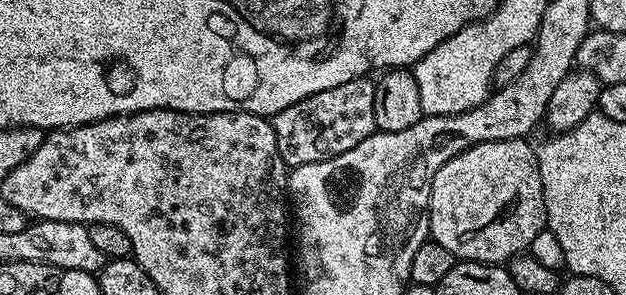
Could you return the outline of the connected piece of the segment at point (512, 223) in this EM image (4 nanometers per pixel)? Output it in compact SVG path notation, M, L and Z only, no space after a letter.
M494 140L479 142L446 160L432 181L428 205L428 233L431 241L442 244L457 260L466 262L507 263L509 258L527 251L528 246L548 225L546 204L542 192L542 176L538 168L536 150L531 141Z

